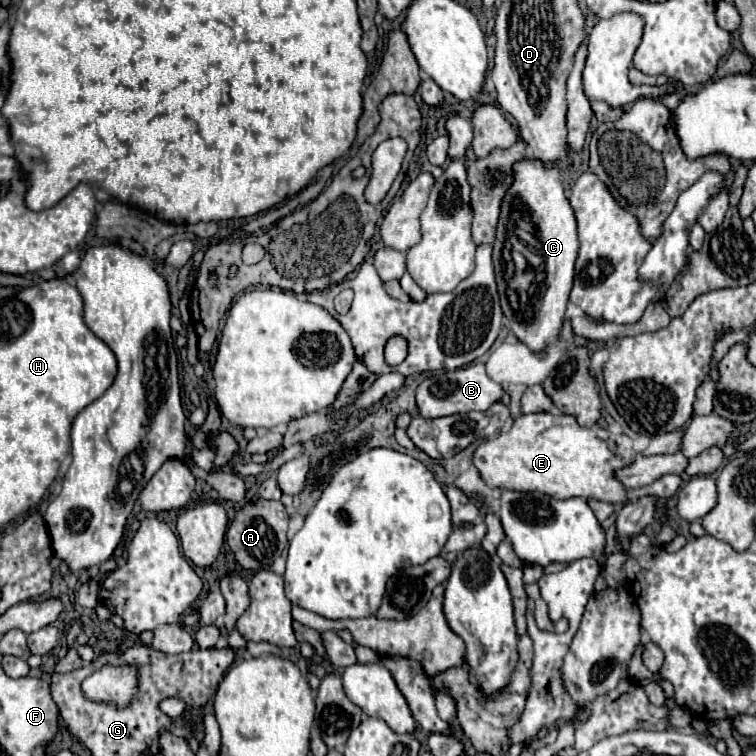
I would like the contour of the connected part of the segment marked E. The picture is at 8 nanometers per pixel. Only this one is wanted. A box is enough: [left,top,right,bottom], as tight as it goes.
[472,413,634,503]

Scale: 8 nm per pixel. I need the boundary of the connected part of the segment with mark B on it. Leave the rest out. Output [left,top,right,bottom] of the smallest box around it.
[416,363,504,417]

